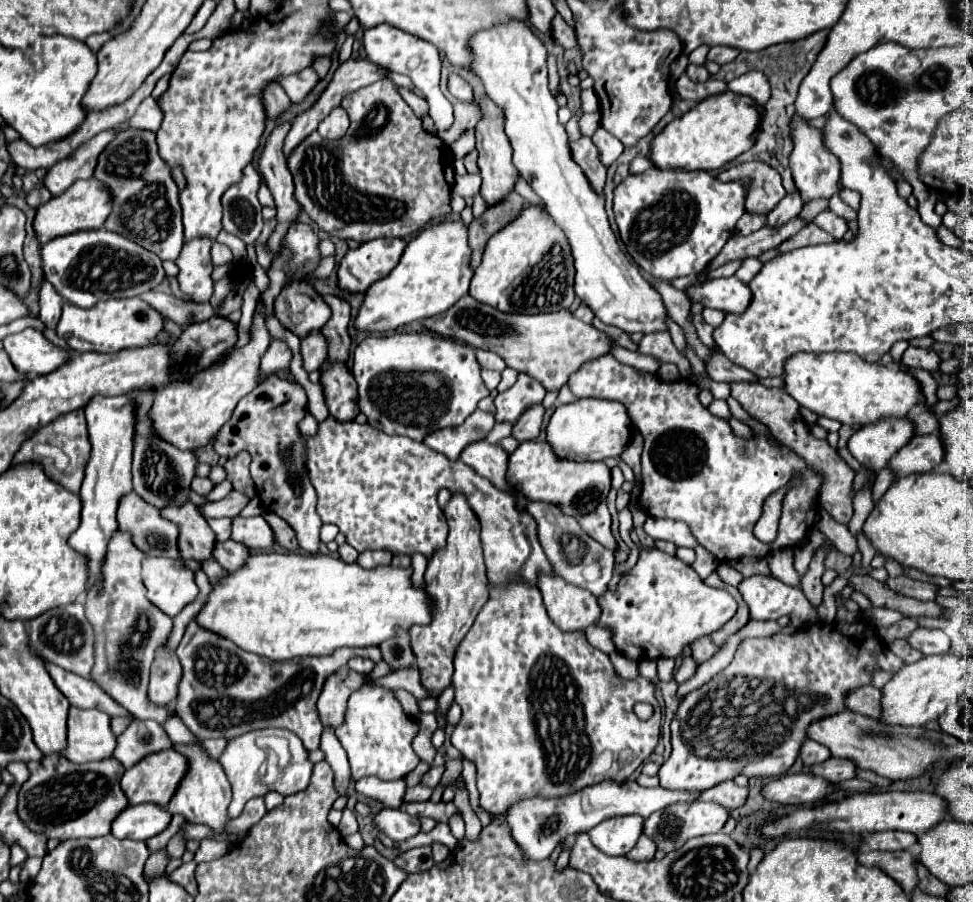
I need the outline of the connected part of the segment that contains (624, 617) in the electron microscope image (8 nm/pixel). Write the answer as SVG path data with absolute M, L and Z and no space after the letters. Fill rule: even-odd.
M659 550L641 552L629 576L619 582L617 592L605 592L597 600L603 610L599 624L611 626L617 650L631 660L675 658L695 638L723 628L737 610L737 602L729 592L709 588L689 564ZM675 622L681 622L677 630Z

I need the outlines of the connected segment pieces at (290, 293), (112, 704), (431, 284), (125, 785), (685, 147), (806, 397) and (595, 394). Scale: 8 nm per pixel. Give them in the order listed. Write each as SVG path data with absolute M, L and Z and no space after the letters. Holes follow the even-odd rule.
M293 282L275 300L275 318L295 336L305 338L329 322L331 310L313 286L305 282Z
M45 662L45 666L47 666L55 686L65 694L65 698L71 702L71 706L105 710L105 714L109 714L111 718L115 718L115 716L131 716L113 698L109 698L99 686L95 686L95 682L91 682L87 678L81 678L77 674L65 672L63 668L53 666L49 662Z
M443 220L421 230L413 240L407 242L407 248L393 272L365 292L355 326L369 332L389 332L413 320L443 314L469 292L469 282L473 278L473 268L469 262L471 250L463 220Z
M161 750L161 754L149 754L141 762L137 762L137 766L127 768L121 778L121 790L125 792L131 806L143 804L143 802L167 806L167 802L171 800L173 792L177 790L181 778L185 776L185 772L187 772L187 760L179 752Z
M723 92L701 100L683 116L671 120L653 140L649 160L661 170L715 170L749 150L757 138L759 112L753 98Z
M795 354L785 364L785 390L817 416L833 418L849 426L875 424L881 418L905 418L913 406L921 404L919 382L895 366L867 364L857 354Z
M603 354L595 360L585 362L577 372L573 372L569 378L569 388L577 398L617 400L627 408L635 428L645 438L645 448L641 456L643 490L639 496L639 506L653 518L673 518L673 520L687 522L697 542L703 548L707 548L719 562L735 562L745 556L765 558L773 550L793 548L805 538L807 530L813 528L817 520L815 496L819 494L819 488L821 488L821 476L813 474L805 466L805 462L797 454L793 454L787 446L777 448L765 436L755 436L753 440L743 440L735 436L727 420L709 414L709 410L697 400L699 388L693 382L687 382L687 380L663 382L657 374L637 372L631 366L619 364L611 354ZM795 472L801 472L805 480L799 488L787 490L783 498L779 534L771 544L763 544L753 534L753 526L761 516L763 502L773 490L779 490L781 486L785 486Z

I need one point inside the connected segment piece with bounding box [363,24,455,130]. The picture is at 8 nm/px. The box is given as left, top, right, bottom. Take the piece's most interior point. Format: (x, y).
(388, 46)

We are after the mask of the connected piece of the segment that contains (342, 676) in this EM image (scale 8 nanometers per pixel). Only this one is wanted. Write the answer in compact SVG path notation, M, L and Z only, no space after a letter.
M349 666L339 668L335 674L331 674L323 686L323 692L317 700L317 710L323 728L337 728L345 720L345 708L349 696L365 686L365 674L353 672Z

